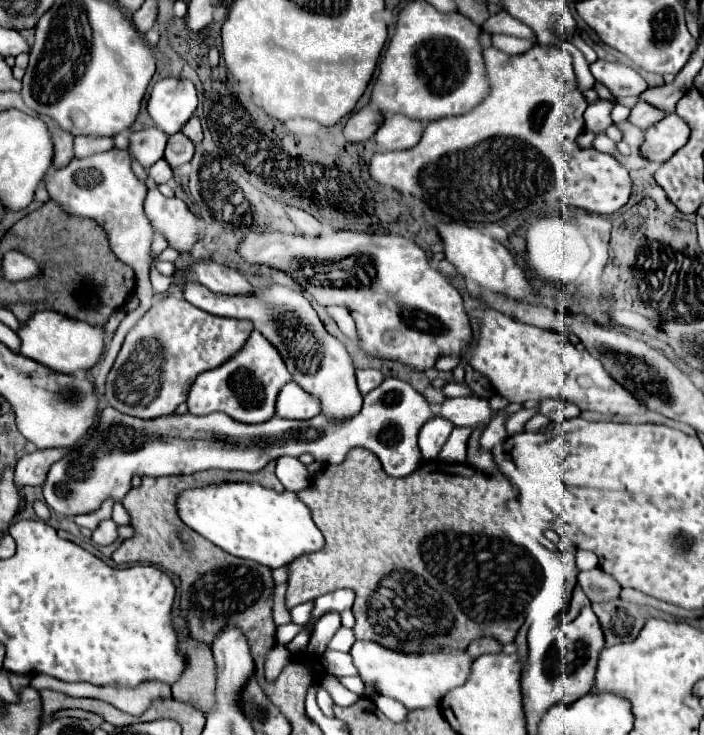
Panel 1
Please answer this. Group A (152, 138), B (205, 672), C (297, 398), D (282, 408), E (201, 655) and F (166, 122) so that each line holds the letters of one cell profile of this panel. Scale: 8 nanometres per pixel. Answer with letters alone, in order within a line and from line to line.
A
B E
C D
F

